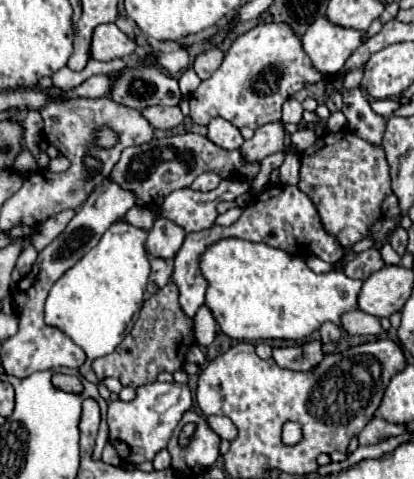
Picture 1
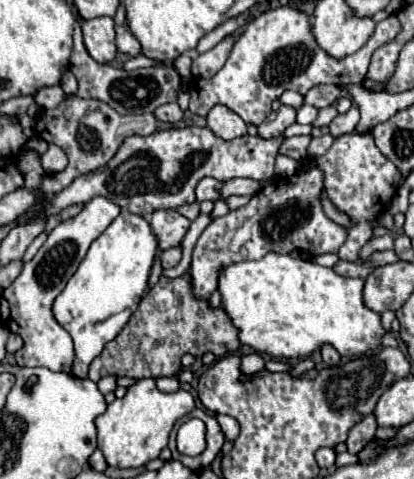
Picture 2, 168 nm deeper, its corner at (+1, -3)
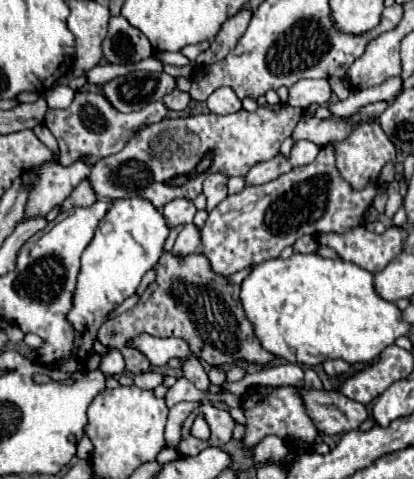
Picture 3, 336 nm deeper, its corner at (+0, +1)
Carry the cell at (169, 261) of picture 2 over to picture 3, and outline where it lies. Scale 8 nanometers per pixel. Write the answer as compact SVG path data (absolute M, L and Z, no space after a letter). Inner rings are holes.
M186 224L180 230L178 238L176 238L176 244L174 244L172 254L176 258L184 258L184 256L194 254L198 250L200 250L200 232L198 232L198 228L194 224Z

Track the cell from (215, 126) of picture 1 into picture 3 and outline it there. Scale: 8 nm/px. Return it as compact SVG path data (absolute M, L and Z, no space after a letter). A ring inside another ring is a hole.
M220 88L216 90L208 100L206 100L208 108L212 114L234 114L234 112L240 112L242 110L242 102L238 100L238 96L234 94L232 88Z

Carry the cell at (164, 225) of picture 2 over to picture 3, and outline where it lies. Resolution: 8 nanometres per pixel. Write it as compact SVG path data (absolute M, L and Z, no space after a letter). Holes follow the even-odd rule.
M178 198L178 200L172 200L164 206L162 210L166 222L170 228L176 228L176 226L184 226L184 224L190 224L194 214L196 214L196 208L190 200L184 200L184 198Z

